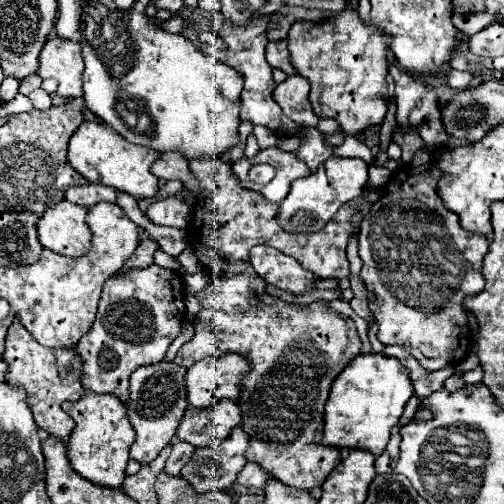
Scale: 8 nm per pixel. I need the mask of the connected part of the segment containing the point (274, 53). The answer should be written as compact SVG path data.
M270 42L266 48L266 58L272 68L280 68L288 76L296 74L294 66L290 64L290 54L288 54L288 44L286 42Z

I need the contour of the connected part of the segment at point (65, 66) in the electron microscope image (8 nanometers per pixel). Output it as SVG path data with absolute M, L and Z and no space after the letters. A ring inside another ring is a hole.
M50 38L40 52L40 78L58 80L58 96L78 98L82 96L82 50L80 44L68 42L66 38Z

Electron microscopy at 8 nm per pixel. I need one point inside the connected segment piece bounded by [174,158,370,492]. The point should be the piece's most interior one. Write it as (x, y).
(294, 353)

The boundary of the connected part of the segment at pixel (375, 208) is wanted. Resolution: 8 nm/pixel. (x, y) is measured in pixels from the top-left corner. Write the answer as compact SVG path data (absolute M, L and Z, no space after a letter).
M430 162L426 166L420 166L418 170L412 168L412 172L408 174L408 178L398 186L396 192L386 192L378 202L372 204L370 212L364 216L362 224L360 224L360 234L358 234L358 248L360 248L360 258L362 258L362 270L360 270L360 278L368 290L368 306L374 314L374 320L378 324L378 340L382 344L398 344L398 346L404 346L426 370L440 370L448 364L456 364L460 362L468 350L470 350L470 330L468 330L468 322L466 322L466 310L462 308L462 300L466 296L472 296L472 294L478 294L482 288L484 288L484 276L480 272L482 268L482 260L488 252L488 238L486 236L480 236L480 234L472 234L472 232L466 232L460 222L458 222L458 216L450 210L446 210L436 194L436 182L440 180L440 170Z

